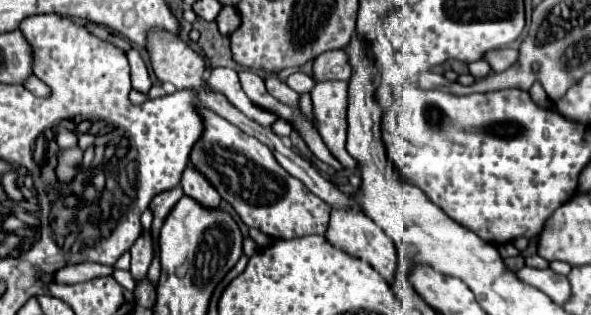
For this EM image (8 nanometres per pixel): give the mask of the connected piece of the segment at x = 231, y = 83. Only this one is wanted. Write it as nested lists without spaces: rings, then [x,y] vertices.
[[[218,67],[218,69],[212,69],[210,77],[206,79],[208,83],[208,89],[216,91],[216,93],[222,93],[238,111],[242,111],[248,119],[252,121],[258,121],[260,125],[268,127],[276,121],[276,115],[256,107],[248,97],[246,93],[242,91],[240,87],[240,81],[238,81],[238,73],[234,69],[224,69],[224,67]]]

